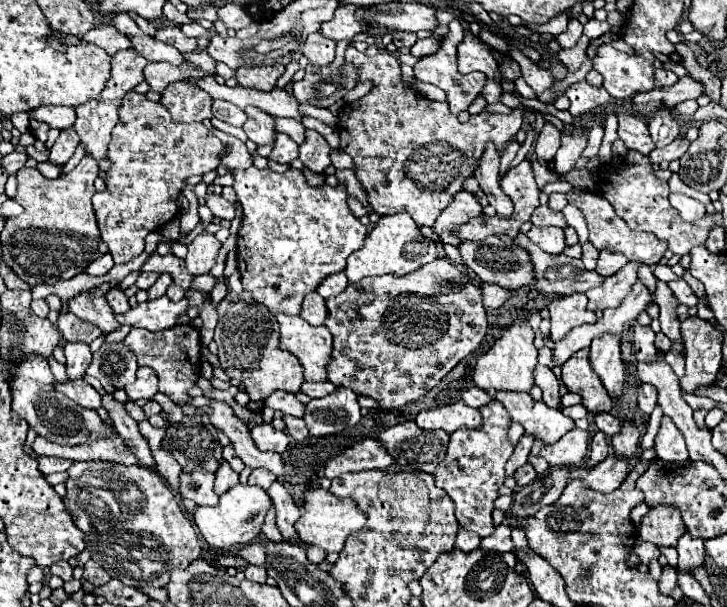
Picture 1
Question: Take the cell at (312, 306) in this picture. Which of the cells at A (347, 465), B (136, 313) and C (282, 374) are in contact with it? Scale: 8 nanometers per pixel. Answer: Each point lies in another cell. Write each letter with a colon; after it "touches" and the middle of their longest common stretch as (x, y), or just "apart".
A: apart
B: apart
C: apart

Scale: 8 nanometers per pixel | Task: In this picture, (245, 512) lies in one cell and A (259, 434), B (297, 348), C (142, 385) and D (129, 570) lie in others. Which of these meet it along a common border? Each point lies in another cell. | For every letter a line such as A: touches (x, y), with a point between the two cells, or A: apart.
A: apart
B: apart
C: apart
D: touches (196, 528)

